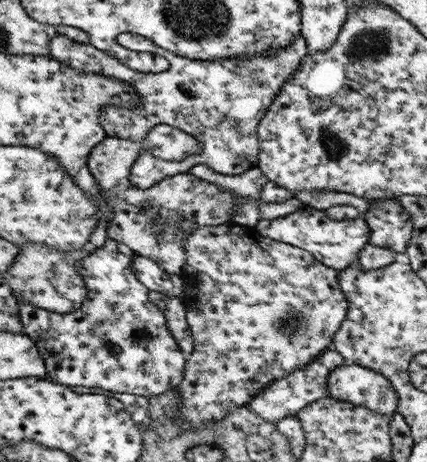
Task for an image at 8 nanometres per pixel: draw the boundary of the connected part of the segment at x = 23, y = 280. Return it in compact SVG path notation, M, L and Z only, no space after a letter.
M28 242L20 246L13 265L2 274L11 285L18 301L48 309L50 312L68 313L81 307L87 299L88 289L78 262L91 254L91 247L72 252L60 252L47 244Z

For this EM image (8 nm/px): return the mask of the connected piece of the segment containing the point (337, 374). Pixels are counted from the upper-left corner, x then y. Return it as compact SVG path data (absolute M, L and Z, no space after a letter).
M353 364L336 368L327 387L332 398L364 405L385 415L398 412L398 391L388 377L371 368Z

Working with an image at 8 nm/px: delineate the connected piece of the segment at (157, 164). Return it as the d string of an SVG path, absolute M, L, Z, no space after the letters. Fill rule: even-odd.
M143 152L132 168L130 179L136 188L147 189L167 176L174 176L180 172L188 173L194 161L196 160L183 164L170 164L170 162L156 157L155 154Z

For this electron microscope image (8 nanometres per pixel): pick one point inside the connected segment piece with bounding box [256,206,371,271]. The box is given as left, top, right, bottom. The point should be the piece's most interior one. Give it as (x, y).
(337, 243)

